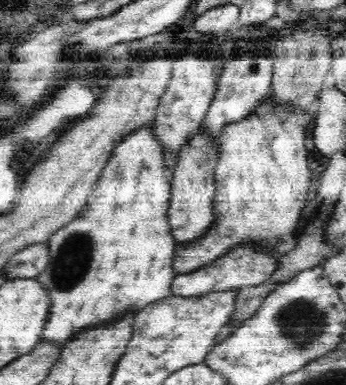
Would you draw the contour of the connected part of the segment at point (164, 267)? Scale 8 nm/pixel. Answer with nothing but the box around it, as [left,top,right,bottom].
[36,123,177,347]

